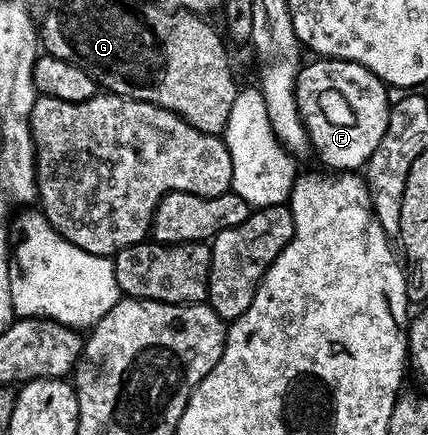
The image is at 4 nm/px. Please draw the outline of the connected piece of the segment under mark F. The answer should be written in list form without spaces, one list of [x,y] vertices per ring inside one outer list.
[[[319,57],[316,63],[300,66],[299,76],[295,82],[297,109],[303,118],[307,135],[311,139],[314,154],[324,163],[324,168],[335,173],[355,173],[367,162],[369,157],[381,145],[389,121],[391,103],[387,99],[388,84],[377,78],[369,69],[360,63],[350,63],[347,59],[329,59]]]

